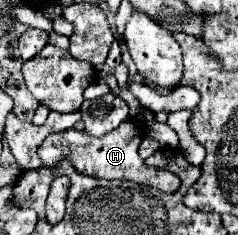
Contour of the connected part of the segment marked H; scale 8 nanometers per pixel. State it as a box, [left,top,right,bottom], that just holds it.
[37,120,179,192]

